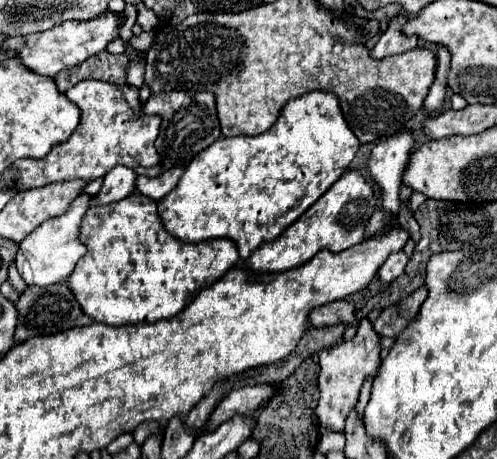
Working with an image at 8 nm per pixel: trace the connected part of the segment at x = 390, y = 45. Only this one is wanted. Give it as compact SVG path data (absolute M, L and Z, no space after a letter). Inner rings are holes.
M397 16L389 22L387 32L377 40L377 44L371 48L371 58L385 58L391 54L401 54L407 50L413 50L417 46L417 36L403 36L401 26L407 22L405 16Z

